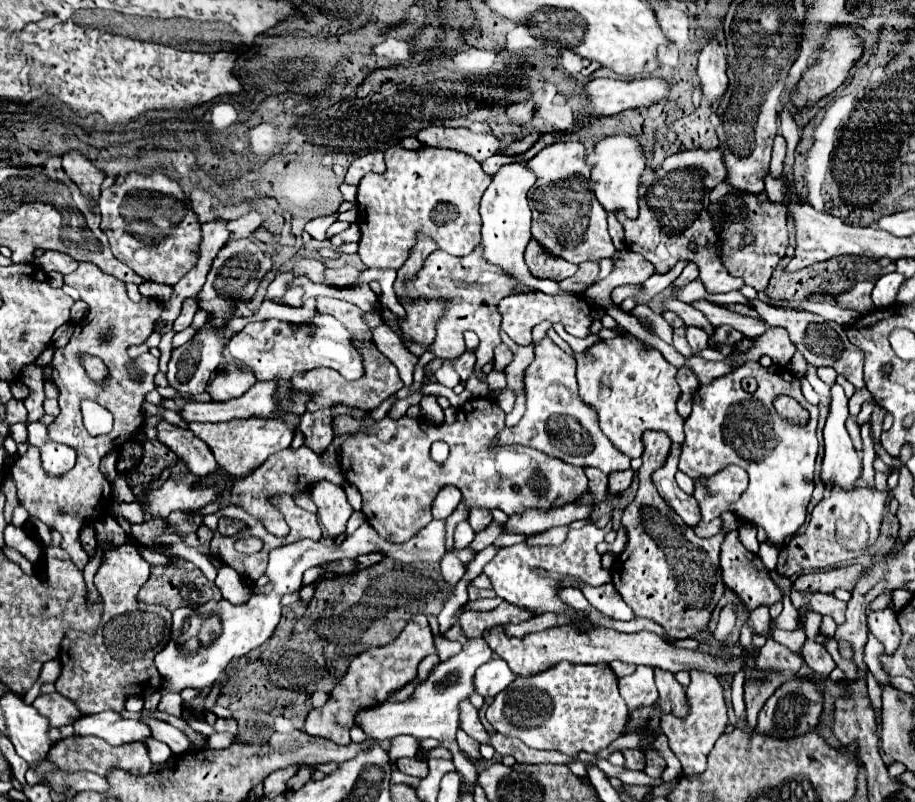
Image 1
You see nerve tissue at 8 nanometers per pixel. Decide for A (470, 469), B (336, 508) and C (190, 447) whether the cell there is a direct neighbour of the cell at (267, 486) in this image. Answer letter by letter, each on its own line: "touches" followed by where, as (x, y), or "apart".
A: touches (342, 474)
B: touches (326, 480)
C: apart

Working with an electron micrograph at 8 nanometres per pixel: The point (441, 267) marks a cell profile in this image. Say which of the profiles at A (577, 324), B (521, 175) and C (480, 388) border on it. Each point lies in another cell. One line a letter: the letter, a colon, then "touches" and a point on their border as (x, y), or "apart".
A: touches (499, 309)
B: touches (496, 265)
C: touches (478, 377)

